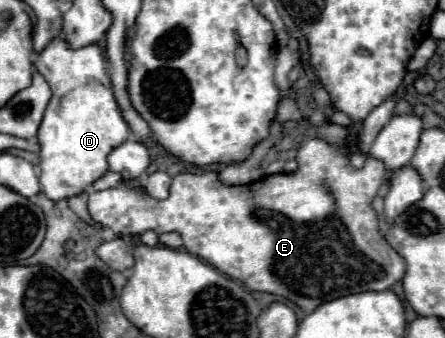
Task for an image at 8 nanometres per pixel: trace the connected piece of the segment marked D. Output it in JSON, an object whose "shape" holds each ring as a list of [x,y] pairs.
{"shape":[[[62,35],[56,37],[36,57],[34,65],[36,65],[38,73],[52,87],[52,99],[46,107],[42,125],[38,129],[40,169],[42,169],[40,171],[40,185],[42,185],[42,191],[46,193],[46,197],[52,199],[52,201],[66,199],[70,195],[82,193],[92,181],[102,177],[108,171],[108,159],[106,159],[108,153],[130,137],[130,127],[128,127],[128,123],[126,123],[126,119],[120,111],[120,105],[114,97],[112,81],[110,81],[110,75],[106,73],[104,63],[106,63],[104,49],[98,43],[86,45],[86,47],[80,47],[80,49],[72,49]]]}

